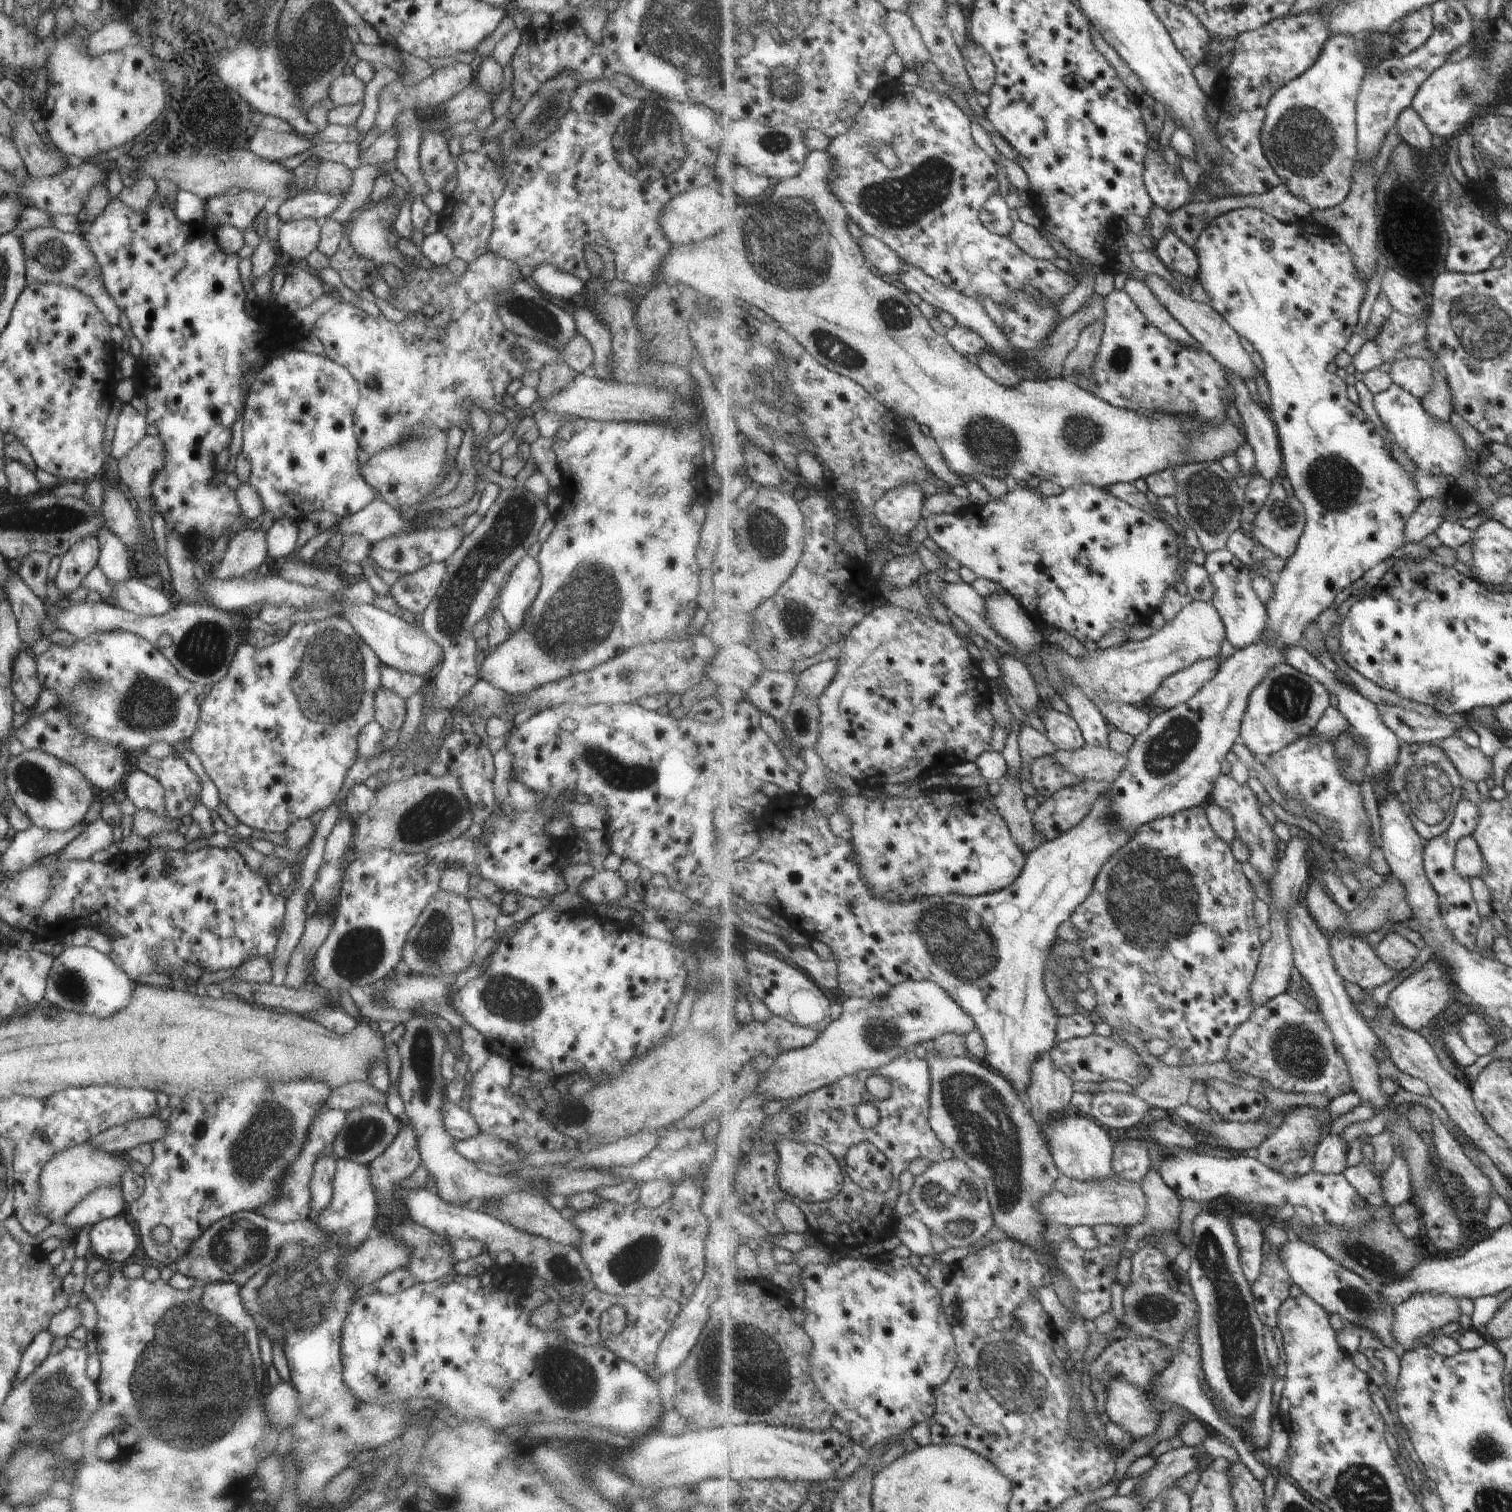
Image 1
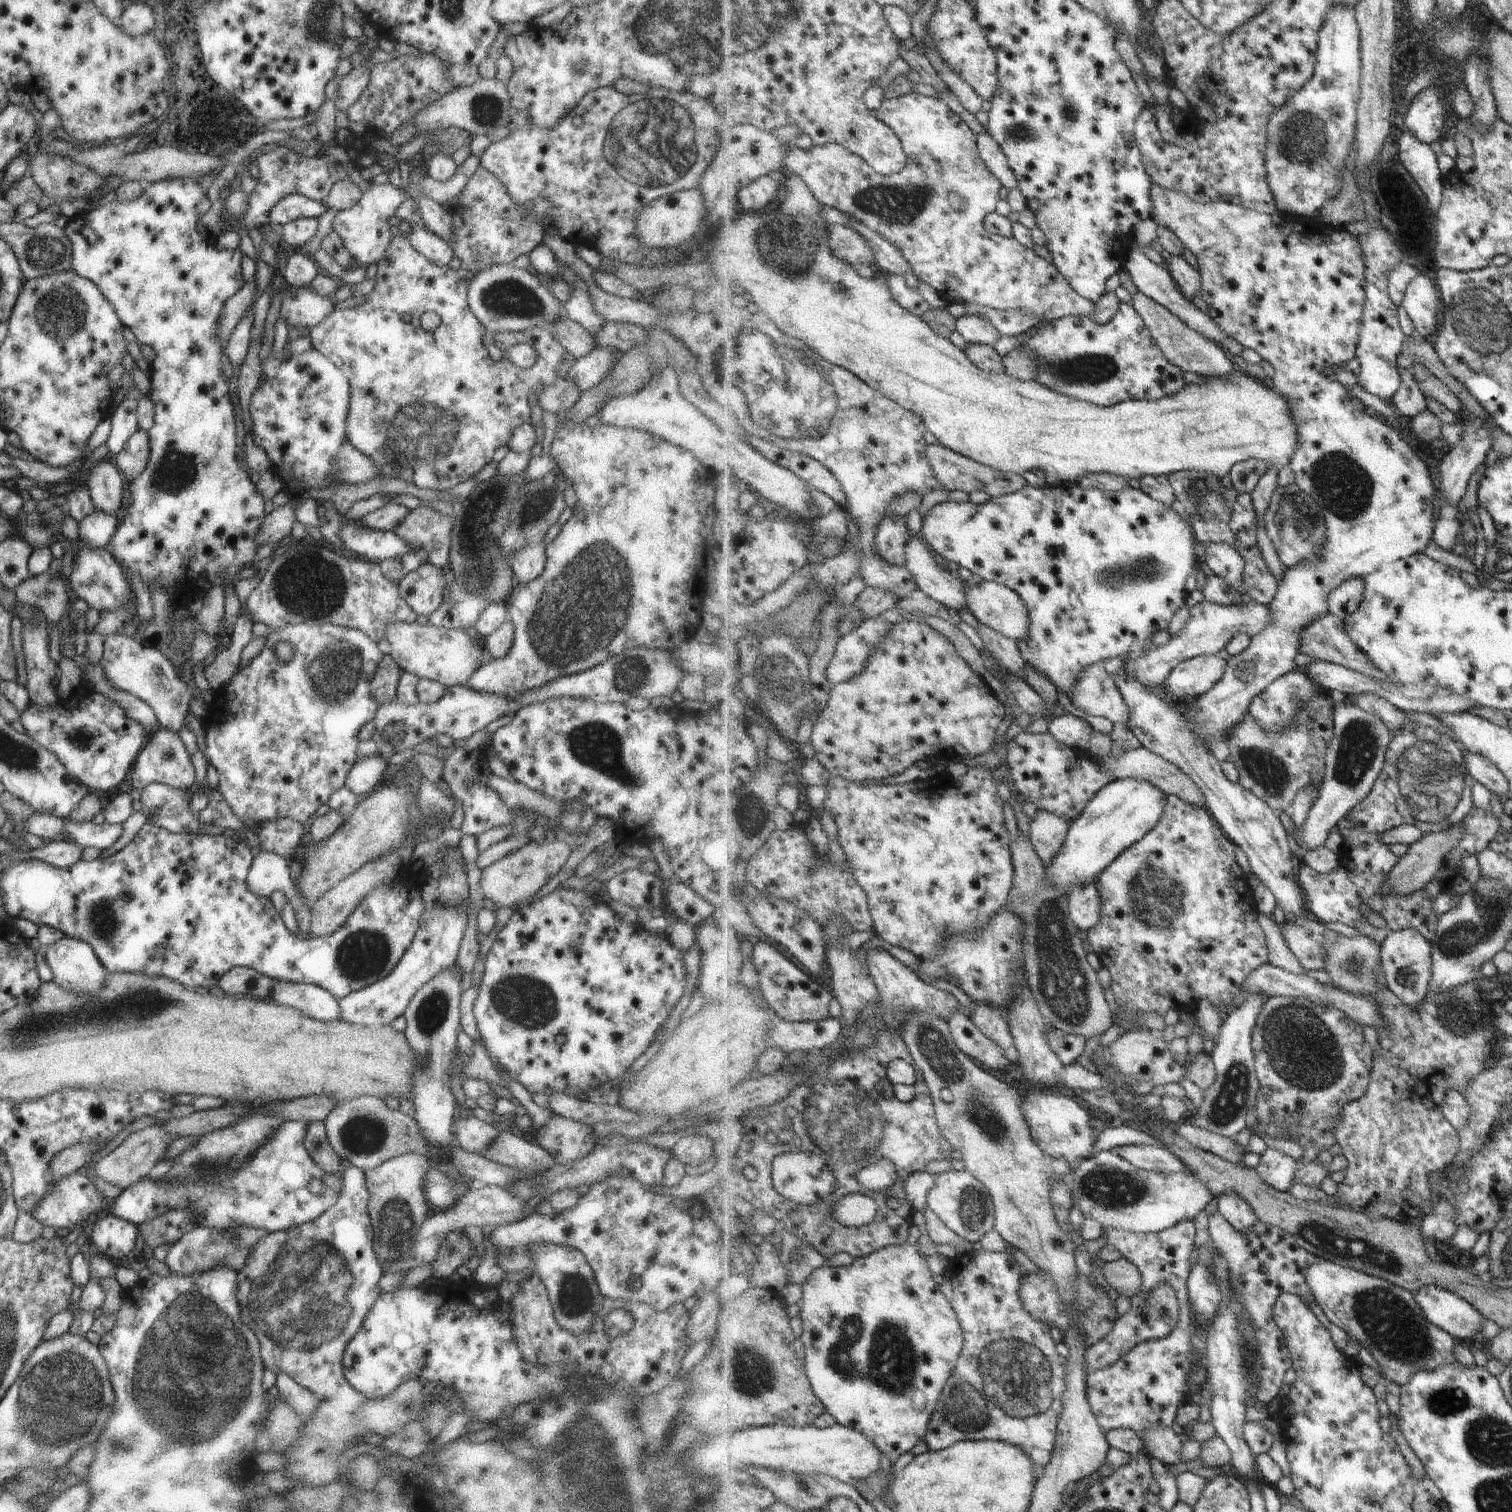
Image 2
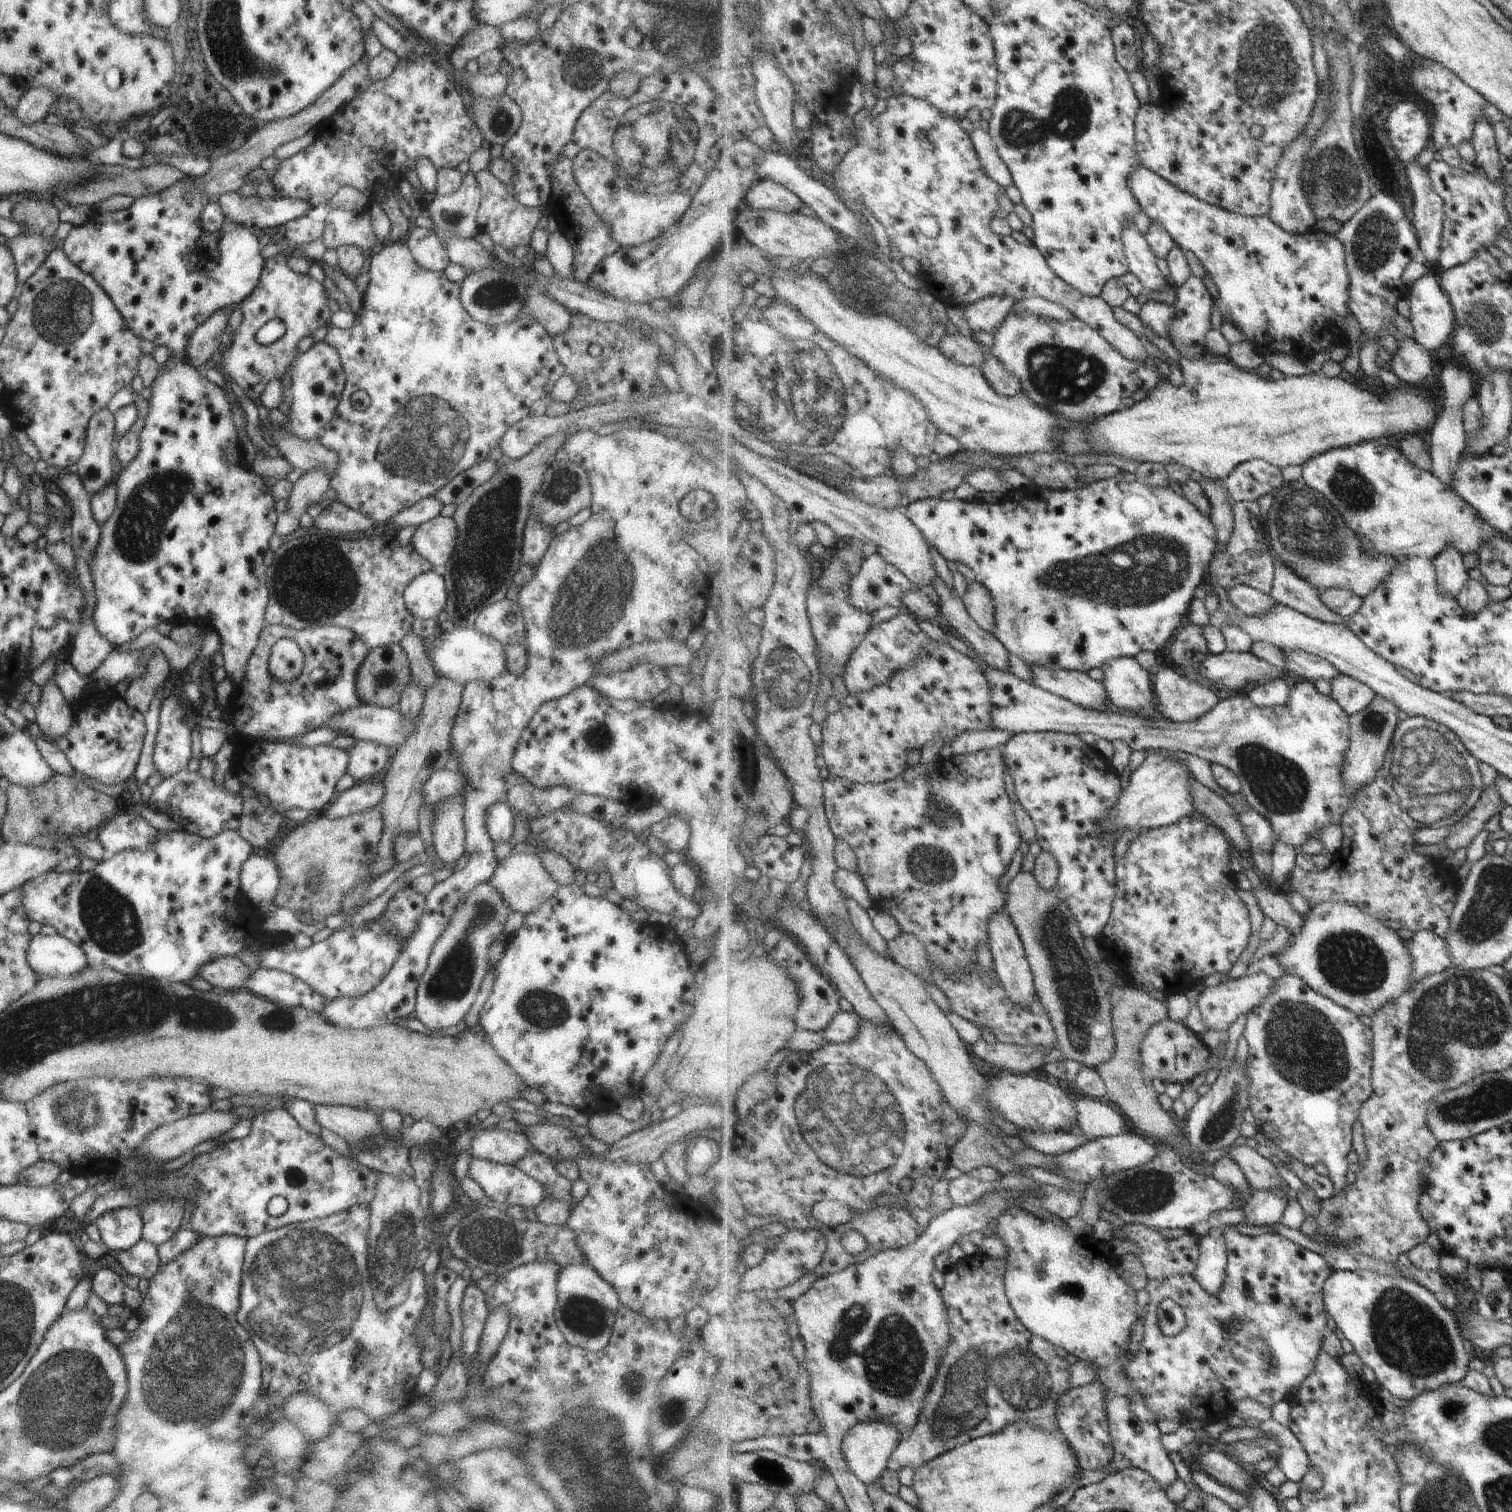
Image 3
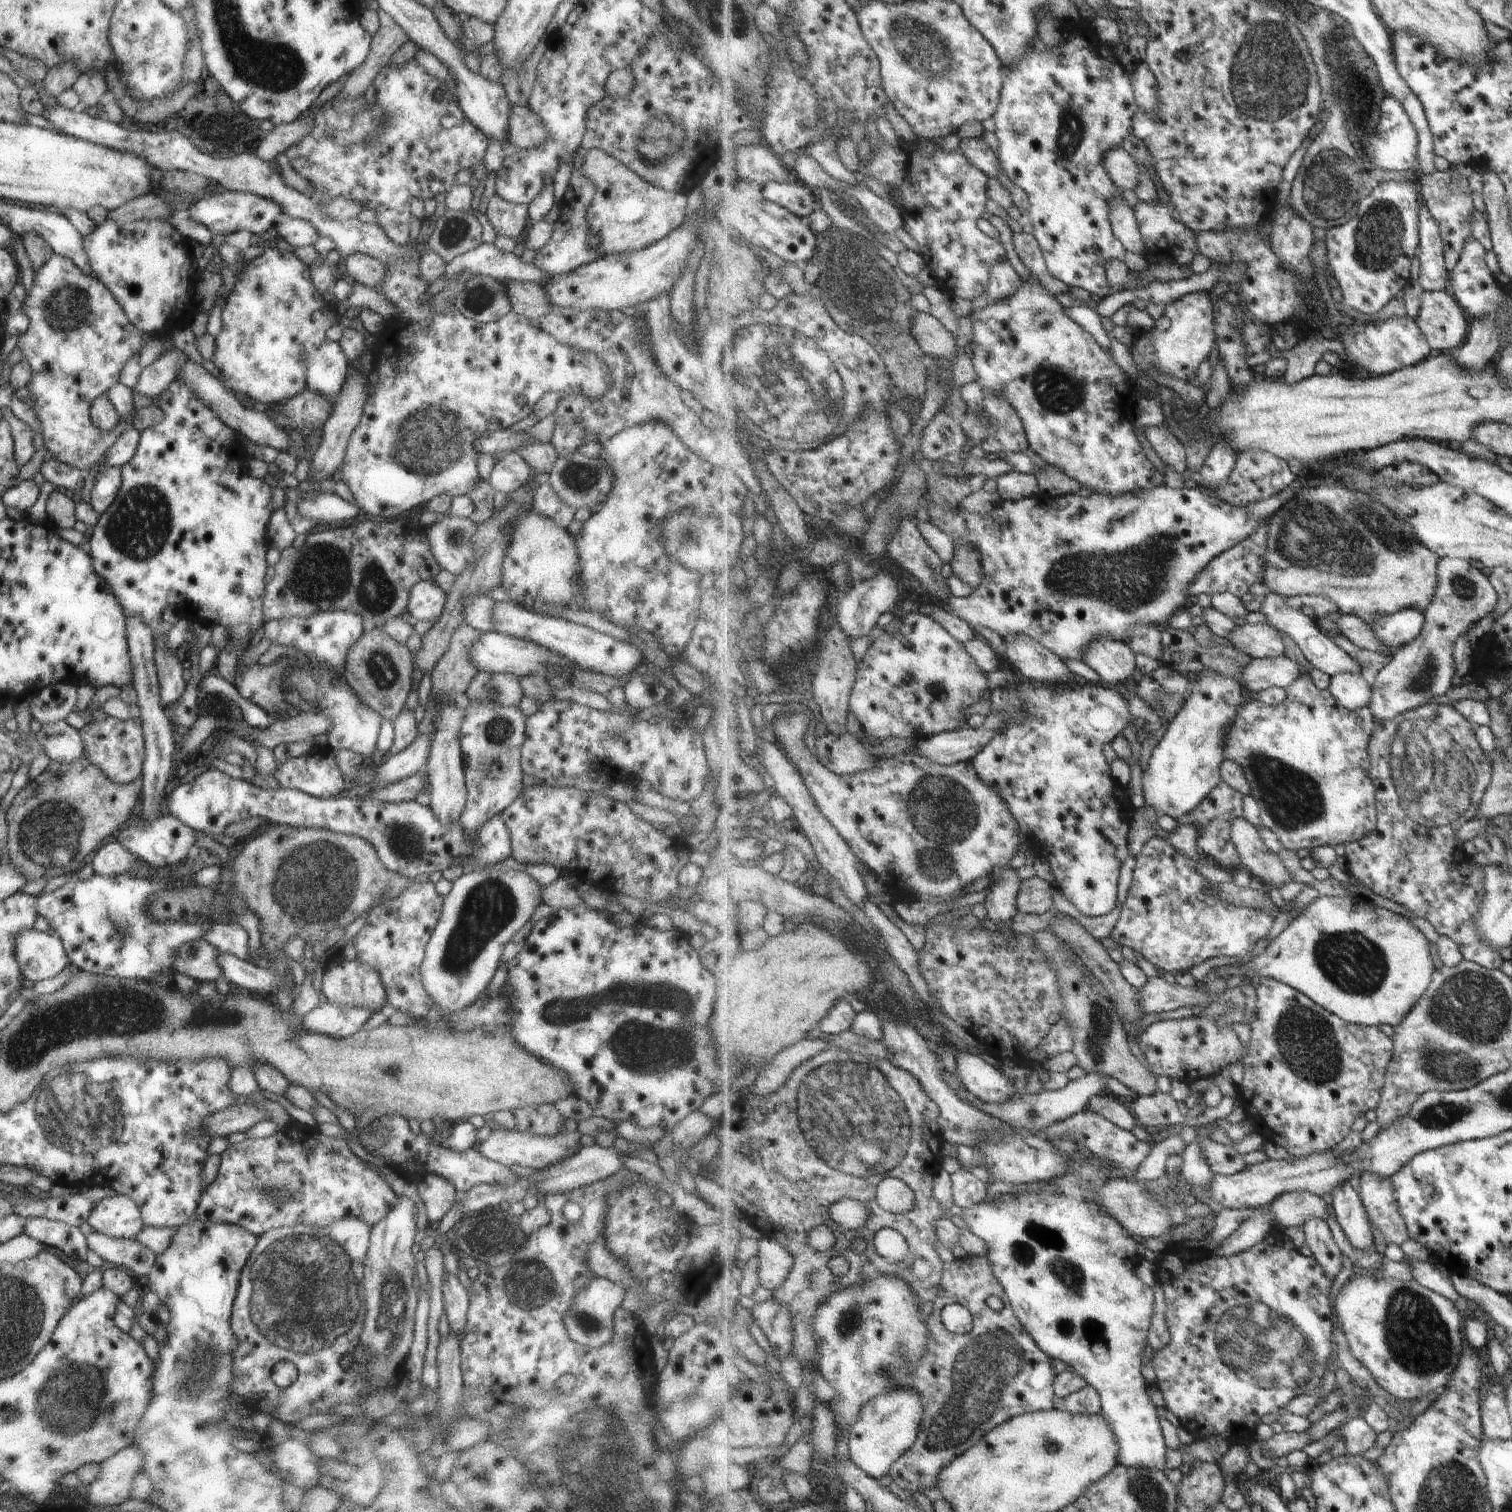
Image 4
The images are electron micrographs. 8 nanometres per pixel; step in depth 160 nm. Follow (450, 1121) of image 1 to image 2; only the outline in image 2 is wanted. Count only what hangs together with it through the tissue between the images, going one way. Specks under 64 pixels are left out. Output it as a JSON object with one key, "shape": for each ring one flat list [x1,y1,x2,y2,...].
{"shape":[[470,1115,458,1118,452,1124,452,1132,457,1147,465,1152,478,1153,489,1146,498,1130]]}

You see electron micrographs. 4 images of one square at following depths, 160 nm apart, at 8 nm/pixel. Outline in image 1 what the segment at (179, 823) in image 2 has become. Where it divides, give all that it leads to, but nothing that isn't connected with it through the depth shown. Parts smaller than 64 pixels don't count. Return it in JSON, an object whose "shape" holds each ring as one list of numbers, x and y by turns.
{"shape":[[130,766,121,782,125,786,125,798,135,809,166,816,163,812,163,790,155,778]]}

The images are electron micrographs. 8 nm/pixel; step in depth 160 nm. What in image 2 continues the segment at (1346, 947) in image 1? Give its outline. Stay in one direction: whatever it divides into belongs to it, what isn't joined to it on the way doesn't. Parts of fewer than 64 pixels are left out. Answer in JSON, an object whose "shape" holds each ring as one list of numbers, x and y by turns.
{"shape":[[1297,918,1295,922,1285,920,1284,923,1284,938,1303,970,1306,973,1325,970,1327,950,1331,950,1333,942,1341,935,1323,926,1319,920]]}

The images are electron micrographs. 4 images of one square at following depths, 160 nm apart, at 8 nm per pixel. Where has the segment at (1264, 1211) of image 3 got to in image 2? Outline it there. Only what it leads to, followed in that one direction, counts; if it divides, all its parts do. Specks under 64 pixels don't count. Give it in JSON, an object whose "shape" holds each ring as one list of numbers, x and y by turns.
{"shape":[[1267,1148,1260,1157,1255,1170,1263,1182,1280,1192,1289,1193,1300,1167,1298,1160,1274,1148]]}

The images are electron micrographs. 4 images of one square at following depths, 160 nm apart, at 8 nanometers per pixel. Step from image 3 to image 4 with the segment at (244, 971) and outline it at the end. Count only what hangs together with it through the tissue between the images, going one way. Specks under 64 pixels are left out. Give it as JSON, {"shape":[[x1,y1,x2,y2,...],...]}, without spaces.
{"shape":[[202,939,185,942,185,944,182,943,181,946,177,948,177,954,175,960,173,960,173,971,174,973,184,974,196,981,214,983,217,978,221,975,223,976,221,968,219,968,217,962,215,962,217,954,219,954,219,950,211,946,211,944,204,942]]}

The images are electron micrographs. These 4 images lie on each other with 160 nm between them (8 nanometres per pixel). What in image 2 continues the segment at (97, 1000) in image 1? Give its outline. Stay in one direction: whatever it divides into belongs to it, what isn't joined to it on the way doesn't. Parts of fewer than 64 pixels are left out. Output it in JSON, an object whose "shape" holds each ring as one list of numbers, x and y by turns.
{"shape":[[71,937,46,946,41,961,51,970,52,982,69,994,93,994,108,974,88,944]]}

